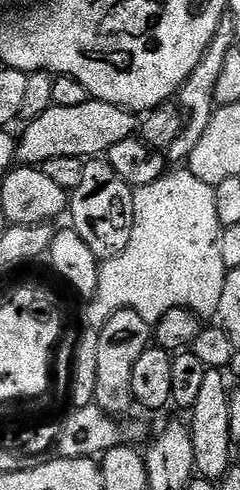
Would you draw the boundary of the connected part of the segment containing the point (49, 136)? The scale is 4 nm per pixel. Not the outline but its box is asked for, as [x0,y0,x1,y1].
[17,98,139,166]

